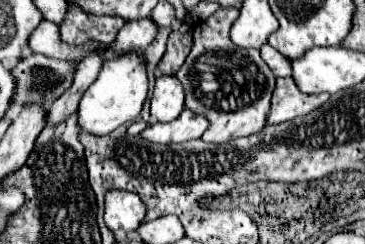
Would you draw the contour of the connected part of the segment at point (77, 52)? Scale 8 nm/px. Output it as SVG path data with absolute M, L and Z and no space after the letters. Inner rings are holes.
M42 20L38 28L30 34L30 48L32 52L46 54L50 58L60 58L60 60L82 60L88 56L92 50L96 50L96 44L84 44L84 46L68 46L60 42L60 32L56 24L50 24Z

